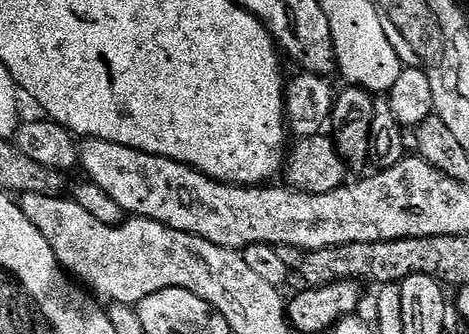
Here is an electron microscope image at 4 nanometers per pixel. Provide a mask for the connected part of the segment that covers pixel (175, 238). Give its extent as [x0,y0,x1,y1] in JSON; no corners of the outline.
[20,194,236,318]

